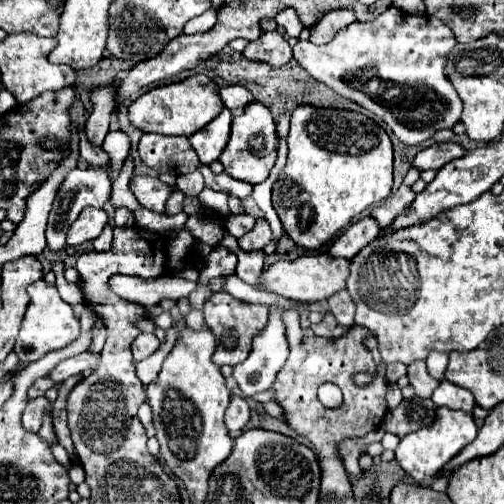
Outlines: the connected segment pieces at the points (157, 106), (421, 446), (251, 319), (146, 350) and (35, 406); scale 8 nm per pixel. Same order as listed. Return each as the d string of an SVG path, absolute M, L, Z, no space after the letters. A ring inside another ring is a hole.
M193 75L177 83L161 85L141 95L129 107L129 119L145 133L161 133L161 135L193 135L203 129L209 121L213 121L221 109L225 109L217 85L213 79L203 79L205 75Z
M437 407L437 415L435 415L435 423L429 427L421 427L415 433L409 433L401 439L399 447L395 449L395 457L397 463L417 481L423 483L427 477L437 477L445 465L469 443L475 441L477 437L477 425L473 415L469 413L461 413L461 411L453 411L453 409L445 409L445 407Z
M217 291L205 301L203 313L205 313L205 325L213 331L215 339L217 339L217 349L215 349L213 361L219 367L221 365L233 367L233 365L245 361L245 357L249 355L251 339L265 327L269 309L265 305L255 305L255 303L245 303L241 299L235 299L227 291Z
M141 333L131 345L135 361L141 361L141 359L149 357L157 347L159 347L159 339L153 333Z
M37 397L37 399L29 401L27 407L25 407L25 411L23 411L23 417L21 417L23 419L23 427L27 431L37 433L39 427L41 427L41 421L43 421L43 413L47 409L51 409L51 403L45 397Z

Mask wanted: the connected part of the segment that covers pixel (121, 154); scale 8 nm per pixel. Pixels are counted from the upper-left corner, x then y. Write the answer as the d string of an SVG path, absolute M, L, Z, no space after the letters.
M111 129L103 141L103 149L109 153L111 157L111 167L113 173L117 173L127 157L129 151L129 137L121 131L121 129Z

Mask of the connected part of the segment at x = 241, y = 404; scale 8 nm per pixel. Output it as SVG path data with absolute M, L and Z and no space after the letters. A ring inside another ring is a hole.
M233 395L231 397L231 405L227 407L227 413L225 413L225 425L231 433L235 431L241 431L249 421L249 405L247 405L247 399L239 397L239 395Z

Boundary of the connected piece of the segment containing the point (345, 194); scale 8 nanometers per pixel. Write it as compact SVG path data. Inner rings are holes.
M299 105L291 115L287 143L287 165L273 185L273 207L287 235L303 249L317 251L325 247L353 217L361 215L373 203L385 201L391 193L391 139L367 115Z

